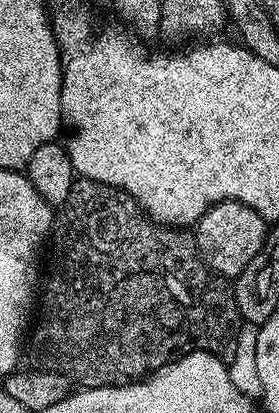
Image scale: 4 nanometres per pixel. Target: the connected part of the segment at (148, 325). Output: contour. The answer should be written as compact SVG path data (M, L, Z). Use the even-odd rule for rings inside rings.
M76 177L75 183L71 185L69 196L65 196L63 205L58 207L53 218L53 225L49 235L49 247L51 254L55 257L55 263L51 266L51 279L47 282L47 287L43 290L43 303L38 303L37 317L35 322L35 354L39 357L38 365L45 370L52 370L58 374L64 374L71 379L72 383L83 388L92 386L127 386L131 382L137 382L147 377L149 374L160 370L162 366L168 366L170 362L185 354L193 354L196 350L204 350L210 354L215 354L218 358L229 360L237 348L237 336L241 319L239 309L235 303L235 294L227 294L219 282L211 282L207 274L203 274L203 266L195 262L196 254L191 254L190 233L179 228L164 228L155 225L147 226L139 214L135 214L136 205L131 206L127 198L119 198L119 194L112 194L106 186L100 182L94 182L88 178Z

